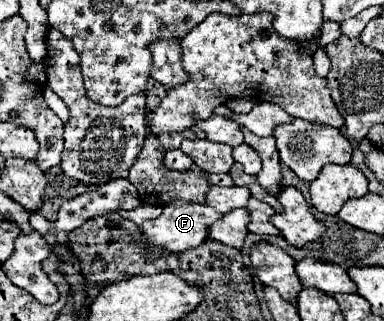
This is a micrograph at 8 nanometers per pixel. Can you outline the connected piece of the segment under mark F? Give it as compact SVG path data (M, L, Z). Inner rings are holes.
M173 200L173 202L165 204L159 218L145 220L139 226L139 234L145 236L143 242L147 246L161 246L169 252L183 252L187 248L199 246L207 238L207 226L213 224L215 220L219 220L219 218L221 218L219 212L215 212L207 204L197 204L197 202L187 202L187 200Z

